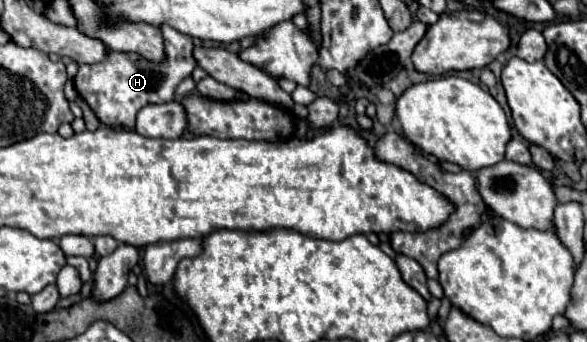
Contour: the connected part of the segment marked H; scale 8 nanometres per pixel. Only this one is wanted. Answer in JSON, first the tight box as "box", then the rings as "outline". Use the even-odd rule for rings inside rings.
{"box":[74,26,196,130],"outline":[[[160,26],[164,38],[166,60],[148,62],[140,60],[140,54],[124,54],[108,50],[104,60],[96,64],[80,64],[78,74],[74,78],[76,92],[88,102],[98,120],[106,126],[122,126],[126,130],[134,128],[136,112],[146,104],[164,104],[174,96],[176,86],[192,74],[196,68],[196,60],[192,58],[192,38],[172,30],[170,26]]]}

